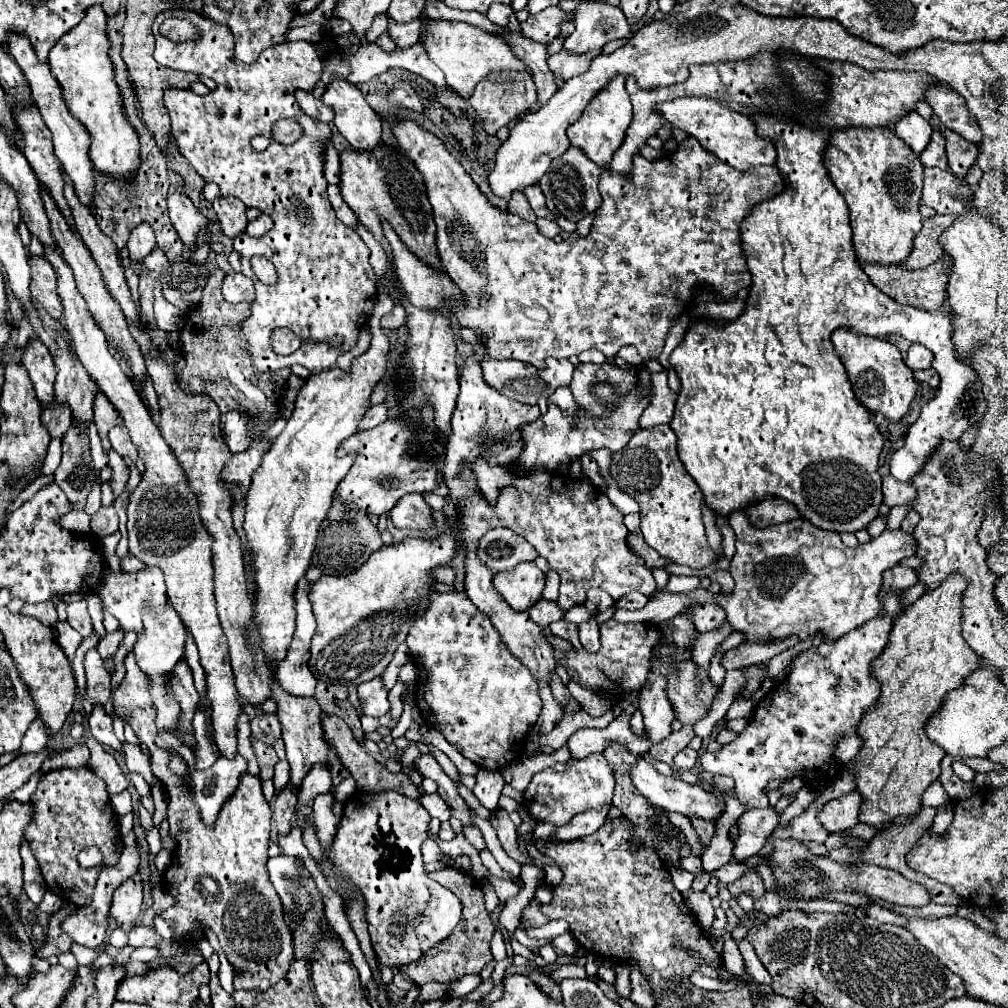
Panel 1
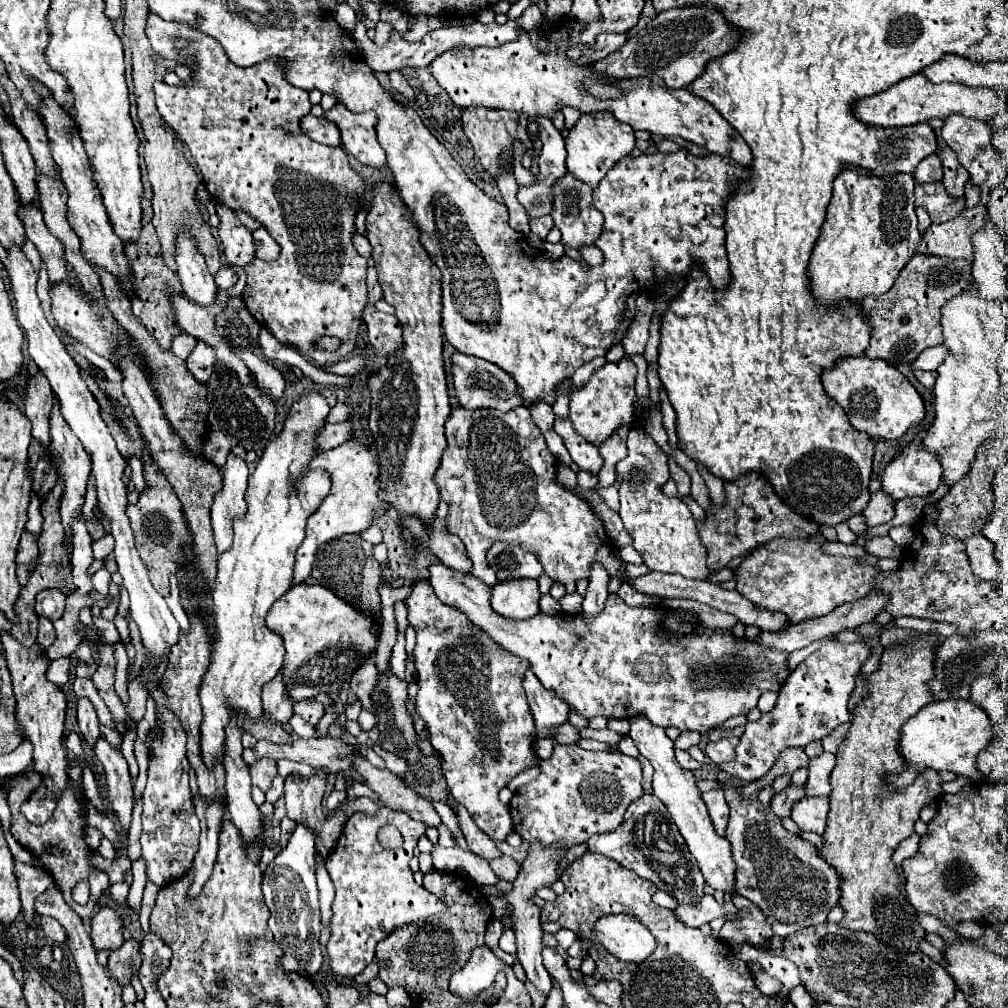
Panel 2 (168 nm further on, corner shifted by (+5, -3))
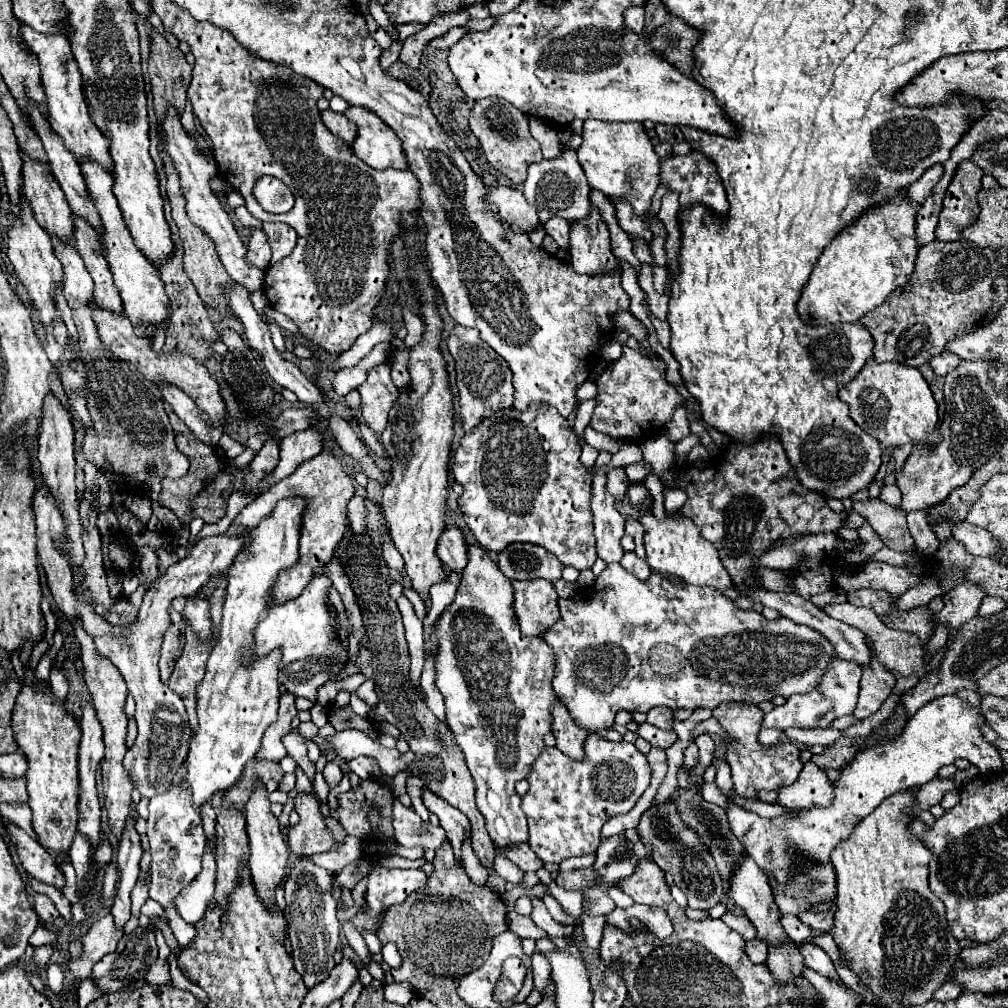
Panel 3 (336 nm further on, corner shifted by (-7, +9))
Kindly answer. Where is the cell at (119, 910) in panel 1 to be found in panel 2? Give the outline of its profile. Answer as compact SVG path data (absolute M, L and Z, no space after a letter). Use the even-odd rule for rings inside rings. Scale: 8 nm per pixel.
M102 908L92 920L90 930L92 946L100 950L116 950L122 946L122 918L120 912L114 908Z

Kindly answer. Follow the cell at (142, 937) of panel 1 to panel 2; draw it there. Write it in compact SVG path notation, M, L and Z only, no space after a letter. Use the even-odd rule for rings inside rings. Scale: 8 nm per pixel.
M136 938L126 940L116 952L110 952L108 958L108 978L116 980L118 986L130 986L132 984L132 970L140 970L142 958L140 958L140 942Z

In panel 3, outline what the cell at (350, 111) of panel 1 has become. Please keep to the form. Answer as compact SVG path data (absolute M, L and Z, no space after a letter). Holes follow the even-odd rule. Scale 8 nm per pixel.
M350 106L344 114L358 128L356 140L352 144L356 156L360 156L366 164L378 170L408 168L400 138L392 132L392 128L388 128L388 124L384 124L376 114L368 112L368 108L360 108L360 106Z

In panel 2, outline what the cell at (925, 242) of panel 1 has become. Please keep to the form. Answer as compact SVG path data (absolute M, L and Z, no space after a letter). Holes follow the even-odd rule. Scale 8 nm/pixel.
M984 202L974 208L967 208L956 218L944 224L932 224L924 238L920 240L918 252L946 256L946 258L968 258L972 260L974 246L972 236L986 226L986 206Z

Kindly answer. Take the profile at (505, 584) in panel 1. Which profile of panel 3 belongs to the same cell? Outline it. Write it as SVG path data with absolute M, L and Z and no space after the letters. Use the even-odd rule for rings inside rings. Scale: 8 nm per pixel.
M516 580L512 582L514 602L520 630L524 636L540 636L558 618L558 594L548 580Z

